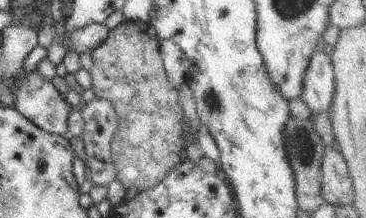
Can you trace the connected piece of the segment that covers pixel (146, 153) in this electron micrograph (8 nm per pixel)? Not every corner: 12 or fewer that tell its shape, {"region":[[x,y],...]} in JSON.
{"region":[[150,24],[91,52],[111,101],[116,180],[155,187],[181,163],[187,118]]}

